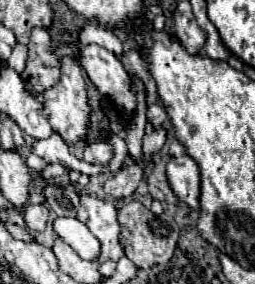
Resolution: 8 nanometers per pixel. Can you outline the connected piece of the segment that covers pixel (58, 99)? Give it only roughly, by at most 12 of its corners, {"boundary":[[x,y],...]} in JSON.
{"boundary":[[77,58],[43,92],[43,114],[67,146],[85,140],[91,106]]}

